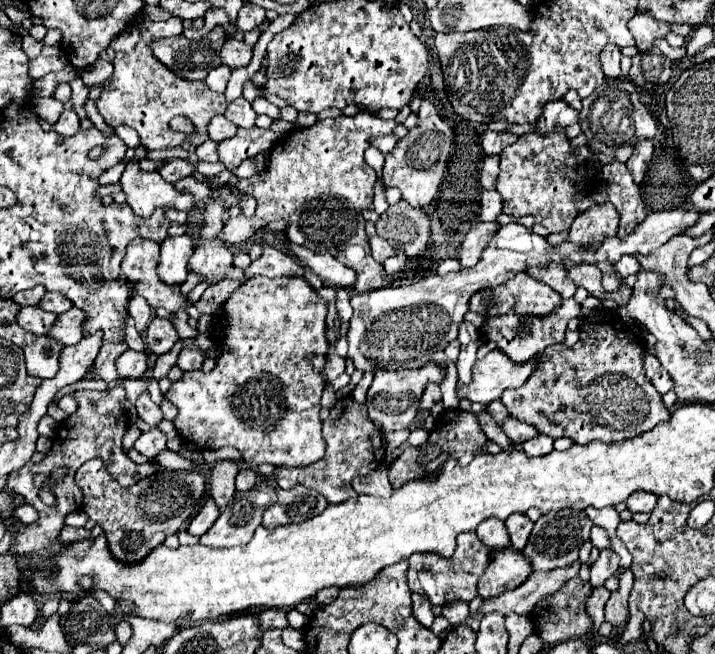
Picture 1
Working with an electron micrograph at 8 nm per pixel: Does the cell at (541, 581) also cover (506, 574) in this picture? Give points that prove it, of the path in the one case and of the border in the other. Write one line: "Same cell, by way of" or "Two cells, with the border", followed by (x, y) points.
Two cells, with the border (484, 599), (491, 599), (492, 597), (503, 595), (505, 592), (515, 590), (515, 588), (518, 588), (527, 580), (532, 571)

